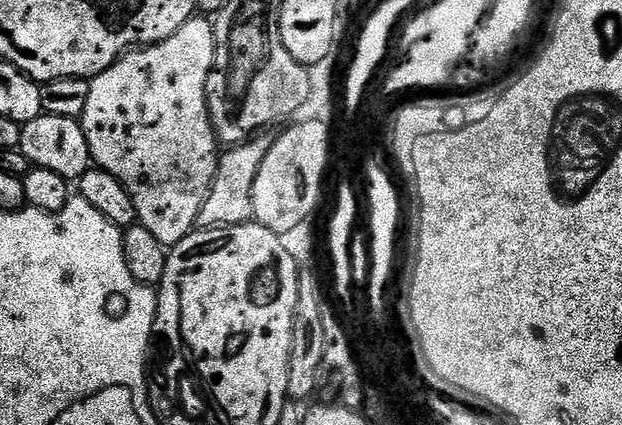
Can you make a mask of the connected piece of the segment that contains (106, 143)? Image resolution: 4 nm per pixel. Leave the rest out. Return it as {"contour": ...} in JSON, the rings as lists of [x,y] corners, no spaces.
{"contour":[[[206,16],[189,18],[168,40],[154,46],[131,49],[90,82],[88,104],[81,116],[82,131],[88,140],[90,157],[99,170],[107,170],[132,196],[138,222],[160,244],[172,248],[184,241],[198,226],[200,208],[218,171],[220,143],[210,123],[206,103],[208,76],[214,68],[214,27]]]}

